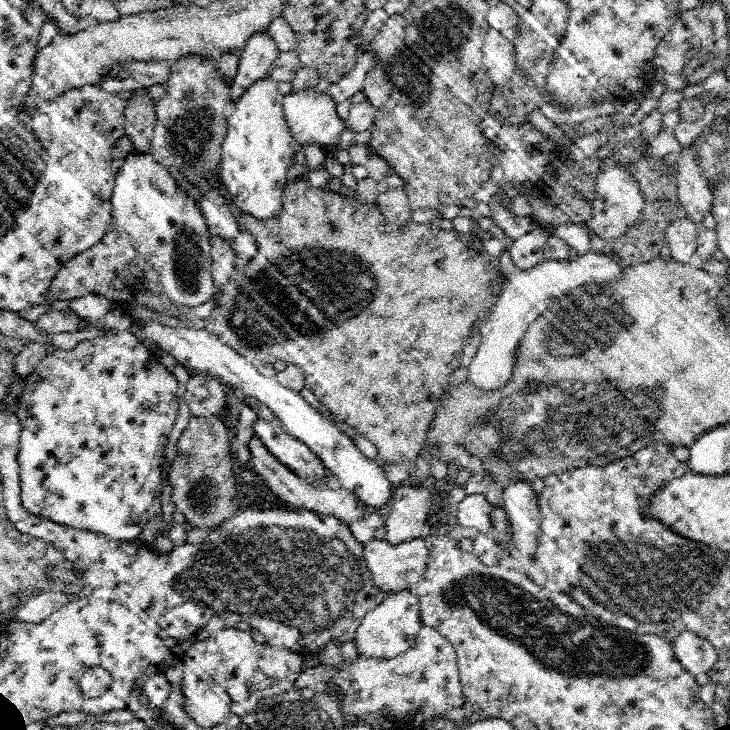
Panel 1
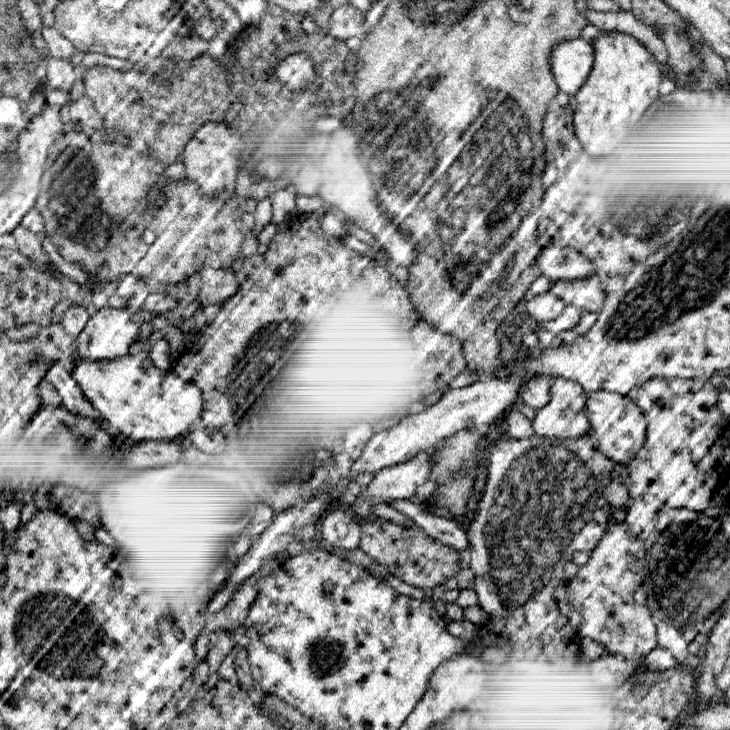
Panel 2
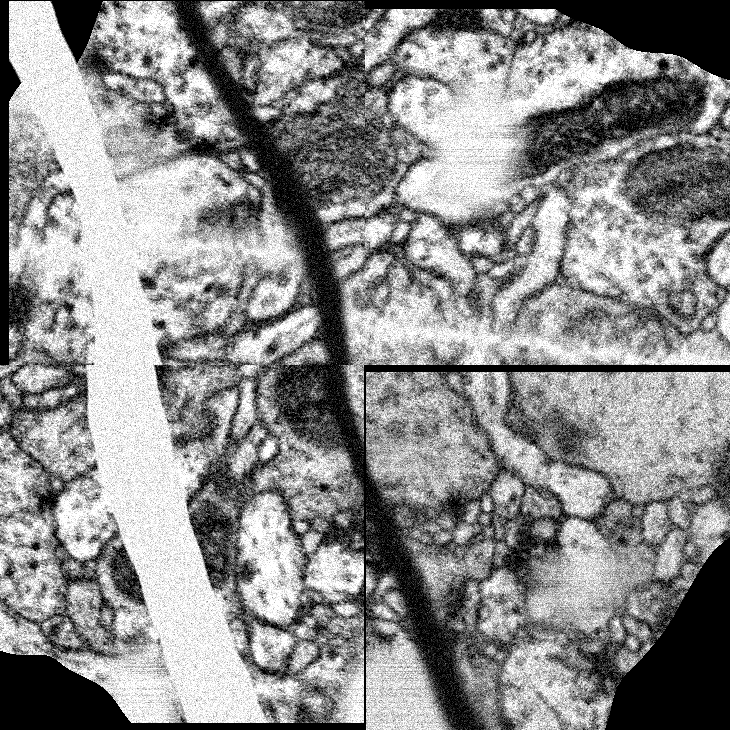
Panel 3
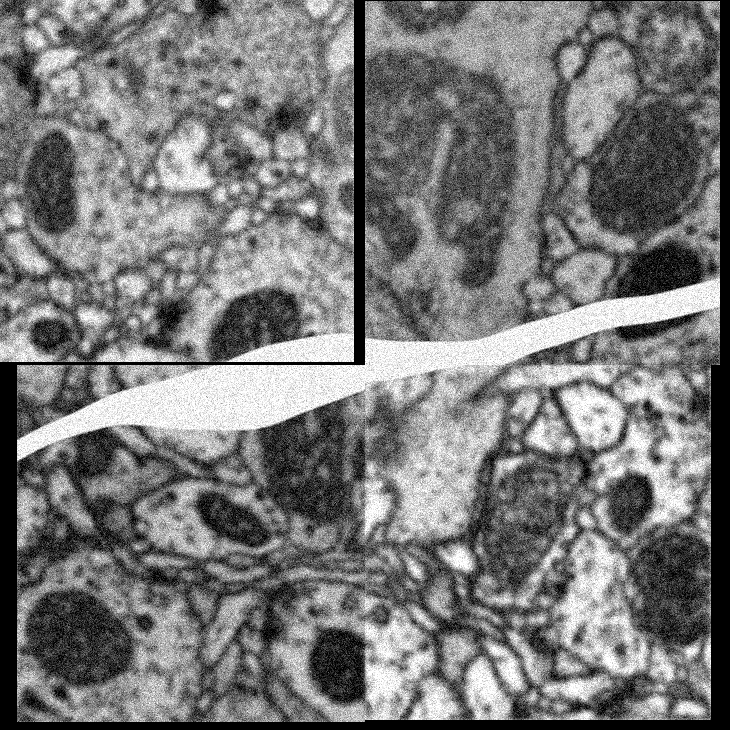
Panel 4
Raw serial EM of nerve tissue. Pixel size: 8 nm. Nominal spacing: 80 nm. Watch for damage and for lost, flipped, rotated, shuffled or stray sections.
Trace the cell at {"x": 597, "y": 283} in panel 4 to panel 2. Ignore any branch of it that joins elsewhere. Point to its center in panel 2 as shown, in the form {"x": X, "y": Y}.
{"x": 588, "y": 295}

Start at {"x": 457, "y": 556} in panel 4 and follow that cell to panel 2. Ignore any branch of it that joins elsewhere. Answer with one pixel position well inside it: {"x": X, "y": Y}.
{"x": 450, "y": 533}

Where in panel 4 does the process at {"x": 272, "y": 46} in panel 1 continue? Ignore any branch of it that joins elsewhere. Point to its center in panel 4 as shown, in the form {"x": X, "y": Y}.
{"x": 103, "y": 386}

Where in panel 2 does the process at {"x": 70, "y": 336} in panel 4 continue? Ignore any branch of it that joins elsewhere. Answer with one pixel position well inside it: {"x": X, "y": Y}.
{"x": 9, "y": 373}

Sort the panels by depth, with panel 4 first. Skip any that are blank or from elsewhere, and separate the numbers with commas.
4, 2, 1, 3

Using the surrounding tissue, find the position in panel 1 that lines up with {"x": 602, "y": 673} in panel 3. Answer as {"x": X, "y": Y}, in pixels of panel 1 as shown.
{"x": 641, "y": 91}

